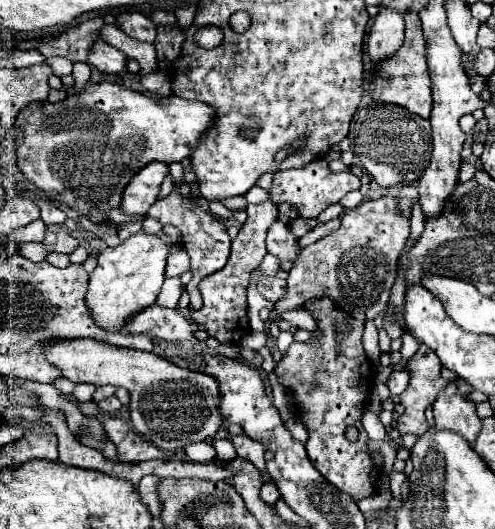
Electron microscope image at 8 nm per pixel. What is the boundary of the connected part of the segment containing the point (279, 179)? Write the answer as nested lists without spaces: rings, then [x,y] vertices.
[[[318,158],[304,168],[276,172],[274,182],[268,192],[272,194],[272,202],[276,202],[276,204],[290,202],[300,208],[302,218],[316,218],[324,208],[340,202],[342,196],[346,196],[348,192],[358,190],[358,188],[360,188],[360,178],[356,178],[352,172],[338,172],[336,174],[328,168],[328,162],[324,158]]]

